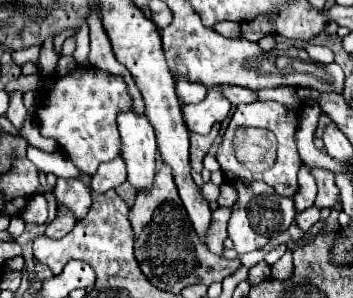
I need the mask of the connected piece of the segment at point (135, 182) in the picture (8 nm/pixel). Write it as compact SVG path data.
M133 110L119 114L117 124L121 132L121 158L127 166L127 182L137 192L151 190L157 172L157 140L153 126L145 116Z

